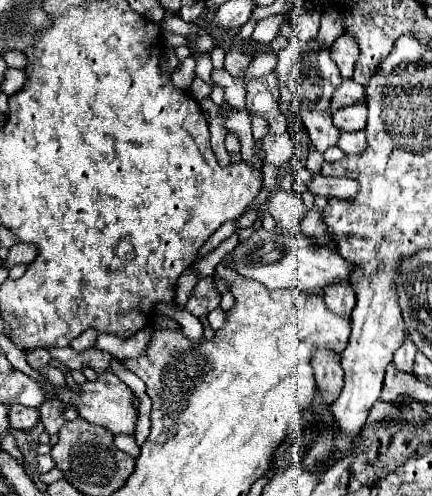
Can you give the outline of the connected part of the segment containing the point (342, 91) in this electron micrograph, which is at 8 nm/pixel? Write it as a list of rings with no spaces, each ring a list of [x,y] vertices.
[[[344,79],[342,85],[334,91],[330,105],[332,105],[332,111],[336,111],[350,105],[360,105],[364,101],[366,101],[366,87],[358,85],[354,79]]]

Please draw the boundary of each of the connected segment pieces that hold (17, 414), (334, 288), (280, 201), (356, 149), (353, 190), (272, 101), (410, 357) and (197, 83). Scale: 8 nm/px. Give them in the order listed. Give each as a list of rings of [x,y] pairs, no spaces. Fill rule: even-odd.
[[[10,405],[10,429],[32,429],[40,421],[40,413],[34,407],[22,407],[22,405]]]
[[[330,285],[324,289],[324,301],[326,301],[326,307],[336,313],[336,315],[344,315],[344,317],[350,317],[354,305],[356,305],[356,293],[350,285]]]
[[[276,191],[268,199],[268,211],[274,217],[276,225],[286,233],[296,235],[300,229],[300,221],[306,217],[308,207],[304,205],[302,197],[294,191]]]
[[[342,133],[338,147],[344,153],[364,153],[366,151],[366,133]]]
[[[316,175],[308,183],[308,191],[314,195],[330,195],[330,197],[340,197],[340,199],[354,199],[358,195],[358,181],[350,177],[324,177]]]
[[[268,73],[260,79],[244,79],[246,83],[246,109],[258,113],[270,123],[270,133],[284,133],[286,131],[286,117],[280,111],[280,79],[276,73]]]
[[[406,337],[406,341],[402,343],[402,347],[394,353],[394,363],[398,369],[402,371],[408,371],[412,373],[412,365],[414,365],[414,355],[416,355],[416,349],[412,345],[412,341]]]
[[[198,77],[192,79],[192,87],[190,87],[190,91],[192,91],[192,95],[196,95],[196,99],[204,99],[204,97],[210,95],[210,87],[208,87],[202,79],[198,79]]]

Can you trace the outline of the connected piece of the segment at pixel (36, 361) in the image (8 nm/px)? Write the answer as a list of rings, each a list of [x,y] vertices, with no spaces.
[[[42,347],[28,349],[28,351],[26,351],[26,361],[28,361],[30,367],[42,369],[42,367],[46,367],[46,363],[50,361],[50,351],[48,351],[48,349],[42,349]]]

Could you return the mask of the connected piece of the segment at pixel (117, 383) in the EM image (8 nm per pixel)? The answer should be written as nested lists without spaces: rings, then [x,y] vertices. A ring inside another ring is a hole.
[[[106,371],[102,375],[98,375],[98,381],[86,381],[84,385],[80,385],[82,395],[74,393],[70,387],[66,391],[58,391],[58,397],[66,403],[76,403],[80,417],[94,423],[94,425],[102,425],[106,429],[110,429],[114,435],[136,435],[136,423],[138,423],[138,411],[134,407],[134,393],[132,389],[122,383],[114,373]]]

